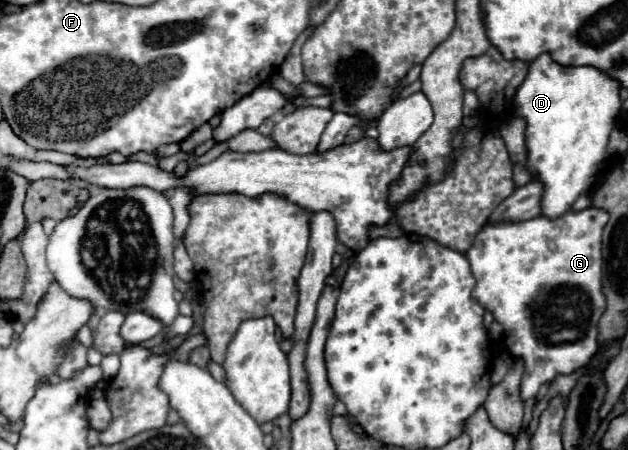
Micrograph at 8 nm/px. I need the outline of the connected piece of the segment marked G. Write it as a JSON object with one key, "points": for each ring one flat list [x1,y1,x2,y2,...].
{"points":[[599,208,567,212,557,220,539,216,519,224,487,224,475,236,473,246,465,252,477,280,473,298,505,328,507,352,513,358,523,360,525,370,519,386,519,396,523,402,533,398,541,384,553,382,559,374,573,374,581,370,599,348,597,322,605,308,601,292,603,224,607,224,607,212]]}

